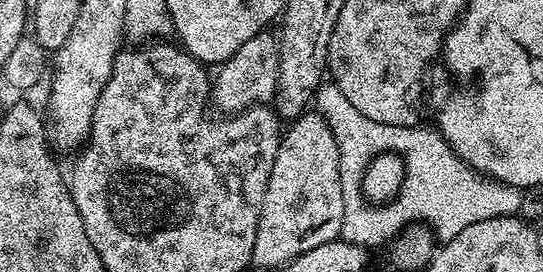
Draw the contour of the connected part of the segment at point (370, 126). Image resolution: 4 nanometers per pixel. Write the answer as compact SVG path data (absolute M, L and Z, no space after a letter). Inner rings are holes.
M333 81L323 82L316 92L316 111L324 117L324 121L332 129L338 146L340 157L340 183L344 193L344 221L342 222L341 238L347 243L358 243L367 249L378 247L381 243L389 244L398 238L411 225L425 225L433 231L435 240L445 241L456 237L456 233L464 233L468 225L476 225L480 221L499 219L505 215L517 216L522 210L523 192L516 187L508 187L505 183L497 183L478 174L473 167L464 162L453 149L446 138L437 130L429 131L425 125L405 127L404 125L384 125L380 121L372 121L372 117L364 117L360 109L352 106L352 101L340 93L340 89ZM392 154L401 159L405 171L402 186L398 194L389 202L375 205L367 200L362 182L366 176L366 169L378 155Z

